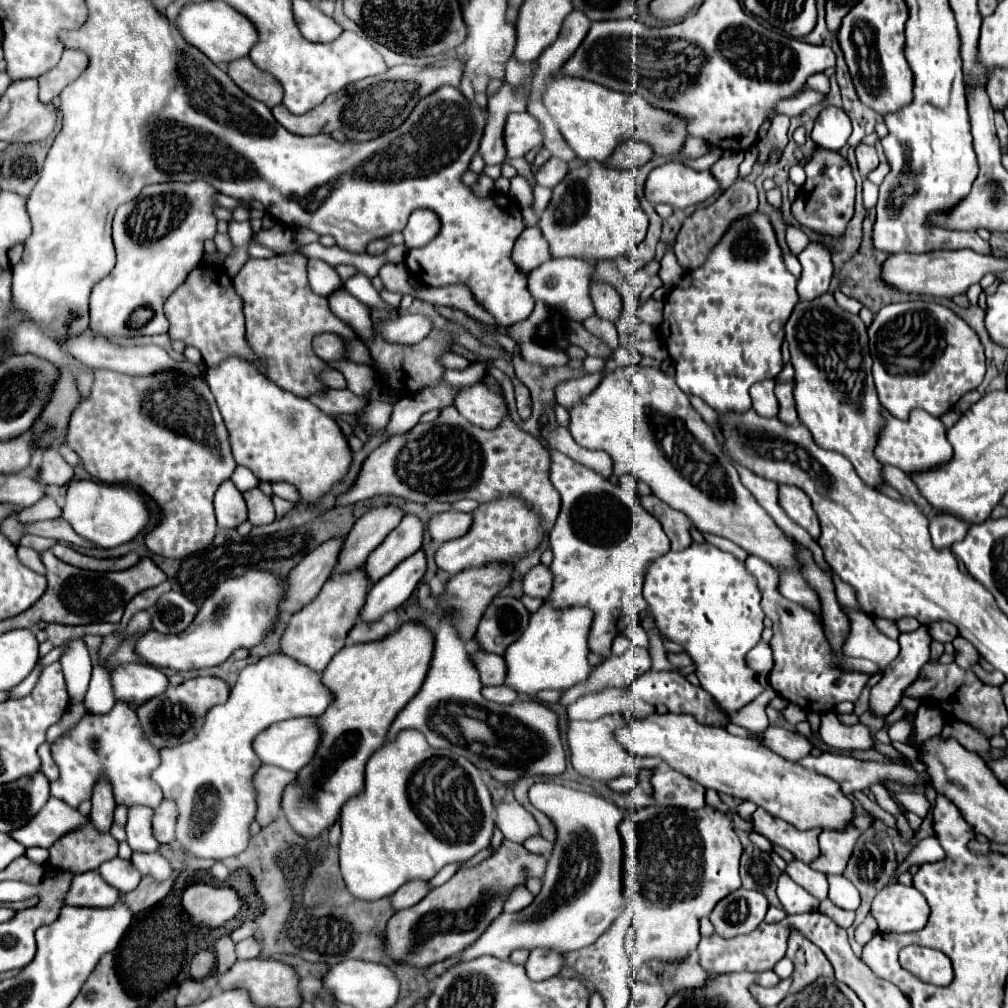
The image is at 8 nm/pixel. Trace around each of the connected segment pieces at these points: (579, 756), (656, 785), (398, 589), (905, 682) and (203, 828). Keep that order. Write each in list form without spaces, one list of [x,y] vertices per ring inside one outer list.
[[[605,715],[597,721],[571,721],[567,729],[567,741],[571,749],[571,763],[575,771],[593,781],[611,781],[621,775],[633,775],[641,769],[655,769],[661,761],[659,757],[633,757],[629,755],[613,737],[615,727],[625,725],[627,721],[621,715]]]
[[[655,771],[651,777],[653,801],[657,805],[671,805],[681,809],[699,809],[705,805],[705,789],[697,781],[683,777],[681,773]]]
[[[419,549],[405,561],[401,561],[389,575],[381,577],[367,593],[365,609],[361,611],[363,621],[377,621],[385,613],[397,609],[401,603],[405,603],[419,581],[423,579],[427,569],[427,557],[425,551]]]
[[[921,625],[917,631],[899,635],[899,657],[891,663],[891,669],[887,669],[887,677],[883,677],[883,681],[871,689],[869,707],[875,715],[889,715],[895,709],[905,689],[919,677],[921,667],[929,661],[931,641],[933,639],[927,625]]]
[[[273,653],[263,657],[259,663],[247,665],[231,689],[227,703],[213,707],[201,731],[187,743],[169,747],[161,751],[161,765],[155,769],[155,783],[161,787],[163,797],[171,797],[179,805],[177,821],[177,841],[183,843],[185,851],[195,857],[205,859],[227,859],[245,851],[249,843],[249,827],[257,813],[257,793],[253,787],[253,777],[261,767],[261,759],[253,751],[253,739],[273,723],[293,719],[293,717],[319,717],[331,705],[333,693],[323,685],[321,673],[301,665],[293,657],[283,653]]]

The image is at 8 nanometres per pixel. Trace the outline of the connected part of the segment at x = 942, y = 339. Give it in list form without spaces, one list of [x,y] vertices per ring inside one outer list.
[[[907,301],[885,305],[869,327],[869,345],[873,357],[873,377],[881,405],[901,421],[909,419],[913,409],[925,409],[927,413],[941,417],[969,391],[973,391],[985,377],[985,353],[977,333],[959,319],[953,311],[925,301]]]

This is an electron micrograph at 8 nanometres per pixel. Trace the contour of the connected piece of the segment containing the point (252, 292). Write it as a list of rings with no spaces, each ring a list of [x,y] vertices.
[[[285,253],[269,259],[249,259],[235,275],[233,287],[243,299],[247,343],[253,353],[265,361],[267,379],[299,397],[325,389],[317,379],[317,373],[327,369],[327,363],[315,357],[311,337],[323,331],[333,331],[345,339],[355,339],[357,335],[347,323],[331,313],[325,297],[311,291],[307,281],[307,257],[301,253]]]

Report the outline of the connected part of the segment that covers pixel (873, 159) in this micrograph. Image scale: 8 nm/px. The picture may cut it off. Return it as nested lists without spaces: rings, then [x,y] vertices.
[[[859,145],[855,149],[855,155],[857,155],[857,163],[859,163],[859,173],[865,177],[867,173],[871,173],[877,165],[879,165],[879,159],[877,159],[877,151],[875,147],[871,145]]]

